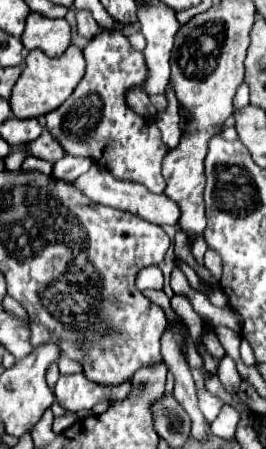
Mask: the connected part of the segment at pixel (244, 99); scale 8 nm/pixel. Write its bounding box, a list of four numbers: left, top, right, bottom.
[233,83,249,113]

